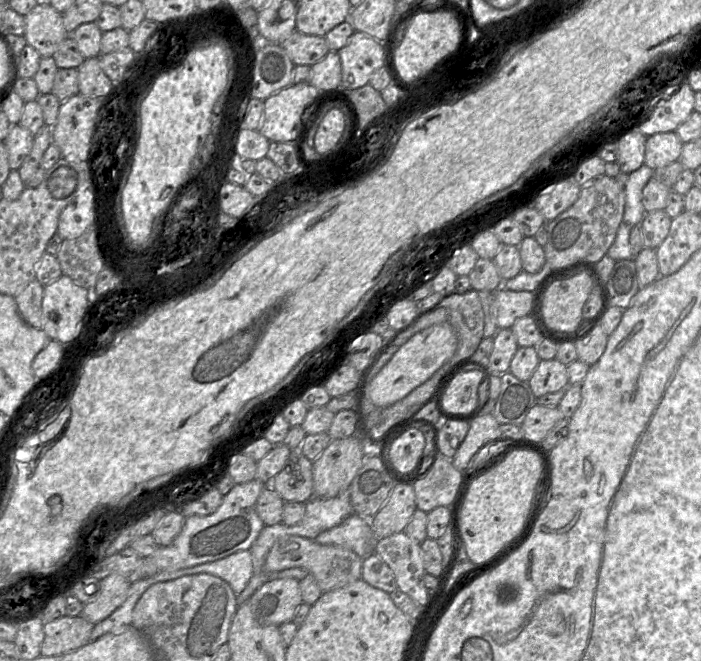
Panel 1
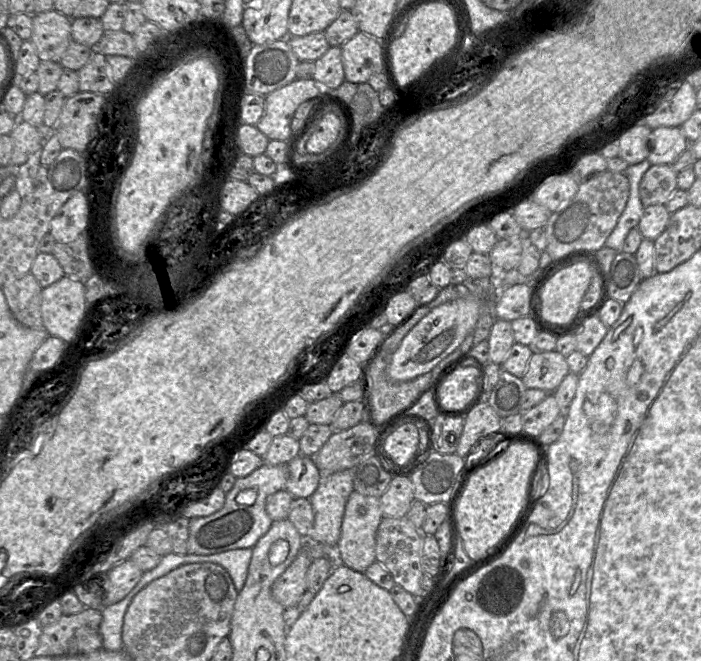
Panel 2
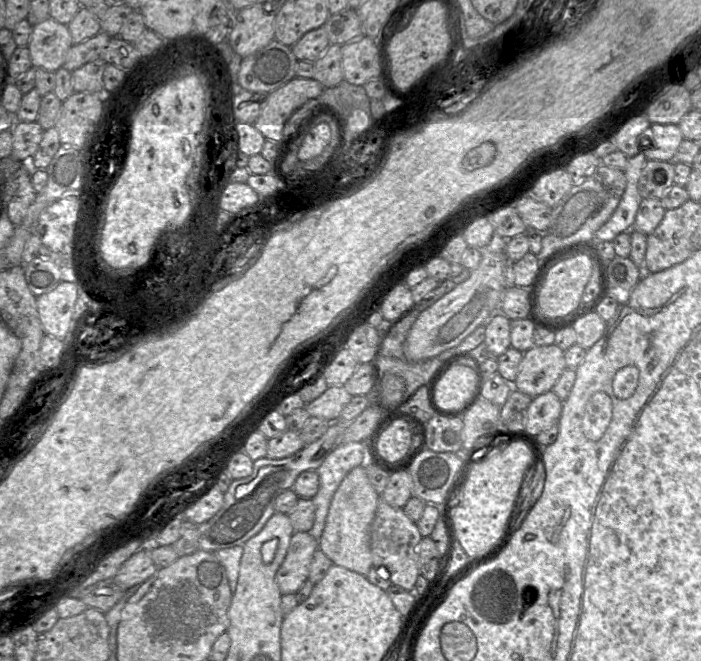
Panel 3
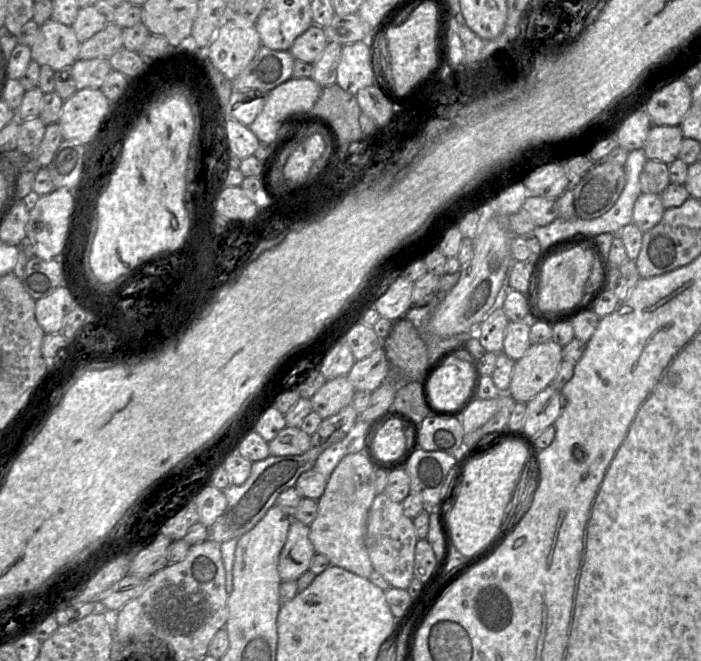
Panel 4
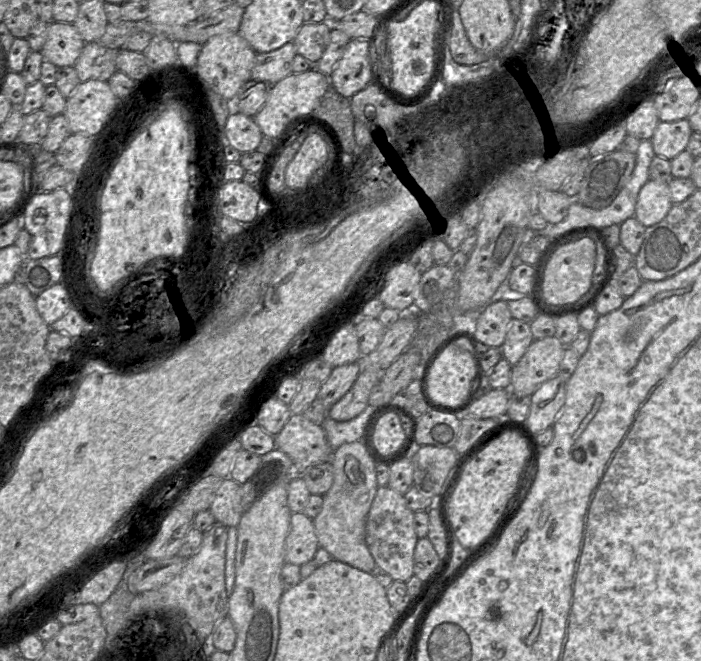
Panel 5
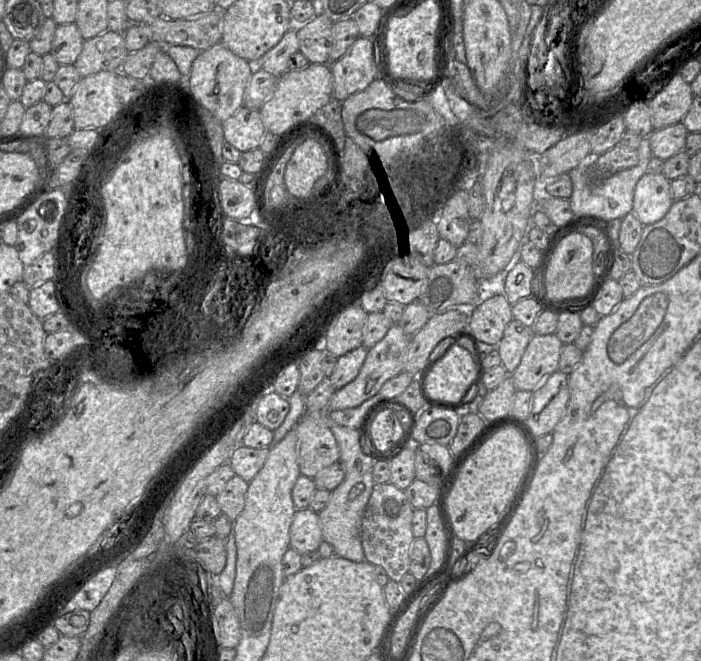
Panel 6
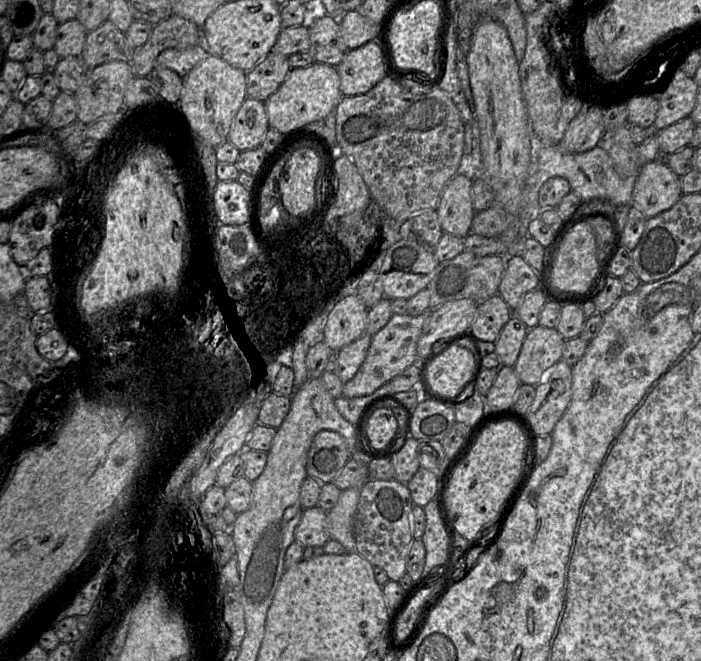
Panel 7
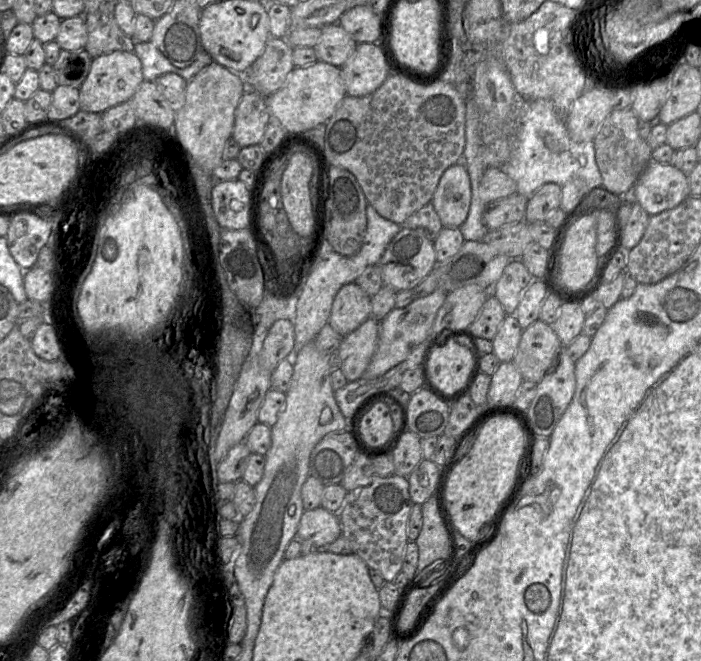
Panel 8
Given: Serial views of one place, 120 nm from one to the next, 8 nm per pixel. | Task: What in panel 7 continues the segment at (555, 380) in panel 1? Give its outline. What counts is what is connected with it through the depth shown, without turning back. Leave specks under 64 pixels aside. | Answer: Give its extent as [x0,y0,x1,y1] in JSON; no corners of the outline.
[514,325,565,386]

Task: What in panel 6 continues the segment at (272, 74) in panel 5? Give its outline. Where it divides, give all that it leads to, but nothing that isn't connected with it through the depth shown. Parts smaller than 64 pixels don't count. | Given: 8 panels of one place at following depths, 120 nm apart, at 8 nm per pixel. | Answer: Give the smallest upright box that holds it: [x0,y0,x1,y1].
[254,27,299,76]

